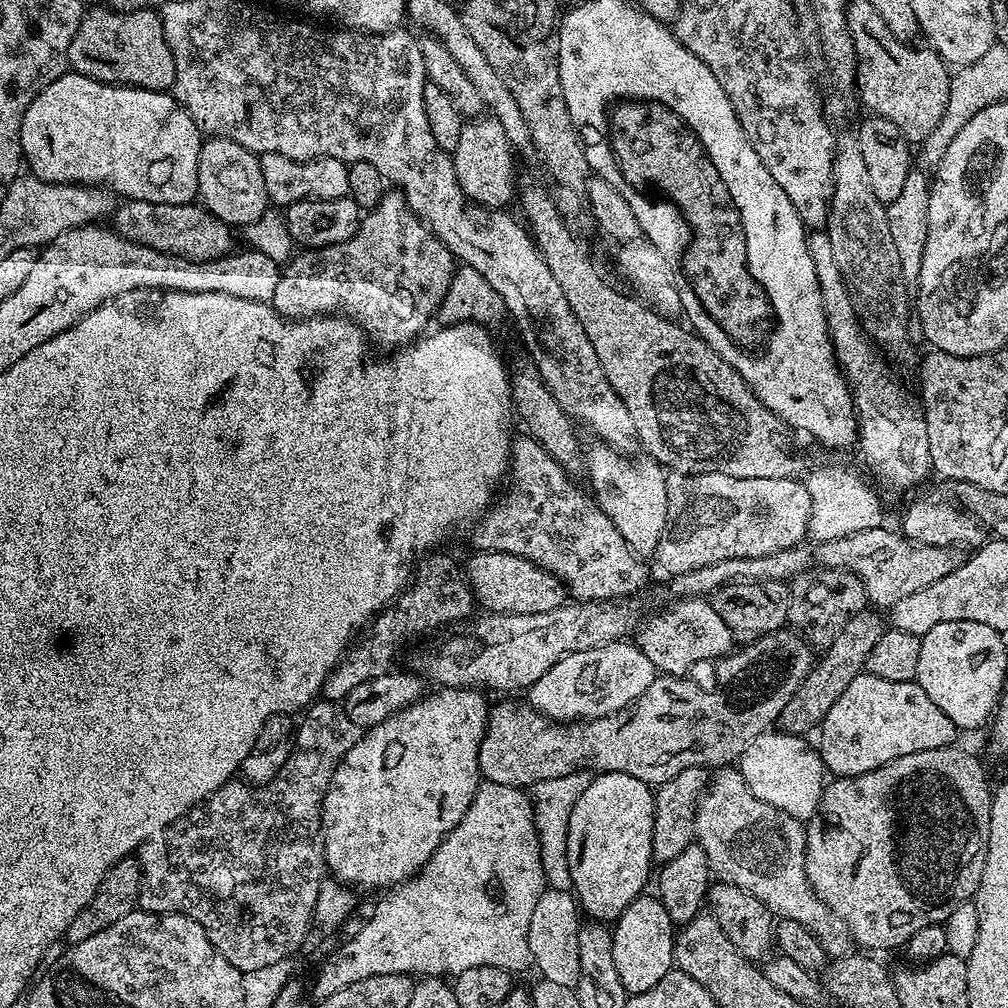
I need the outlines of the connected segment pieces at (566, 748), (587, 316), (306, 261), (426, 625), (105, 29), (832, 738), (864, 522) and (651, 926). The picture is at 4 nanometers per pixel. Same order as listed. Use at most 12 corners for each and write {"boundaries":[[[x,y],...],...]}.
{"boundaries":[[[788,626],[633,704],[557,722],[493,703],[490,784],[596,768],[659,786],[735,765],[814,663]],[[518,204],[635,439],[669,473],[796,478],[793,433],[695,331]],[[388,190],[346,242],[297,251],[272,309],[396,350],[457,267]],[[444,550],[374,617],[324,682],[323,699],[387,676],[407,640],[474,609]],[[89,7],[68,67],[103,84],[168,92],[160,13]],[[861,674],[818,728],[833,777],[953,747],[915,680]],[[854,473],[805,477],[811,543],[883,525],[877,494]],[[655,895],[612,928],[614,966],[630,994],[673,971],[674,925]]]}

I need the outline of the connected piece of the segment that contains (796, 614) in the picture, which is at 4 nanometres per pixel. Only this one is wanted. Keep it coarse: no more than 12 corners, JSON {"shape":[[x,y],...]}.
{"shape":[[861,580],[789,581],[788,624],[827,646],[867,607]]}

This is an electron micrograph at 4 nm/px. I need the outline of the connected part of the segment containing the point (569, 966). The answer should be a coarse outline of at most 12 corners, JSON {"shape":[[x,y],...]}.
{"shape":[[545,887],[530,918],[535,971],[580,977],[575,895]]}

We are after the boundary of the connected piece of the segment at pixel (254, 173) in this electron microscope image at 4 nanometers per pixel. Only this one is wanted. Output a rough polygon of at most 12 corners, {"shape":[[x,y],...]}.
{"shape":[[208,136],[198,196],[229,226],[269,211],[259,155]]}

